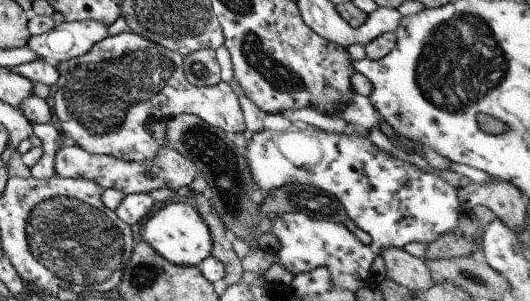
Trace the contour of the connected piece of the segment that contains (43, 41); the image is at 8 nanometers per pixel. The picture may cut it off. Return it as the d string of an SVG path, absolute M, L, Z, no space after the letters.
M64 21L48 32L30 35L26 46L36 57L57 65L83 55L93 44L106 38L107 26L98 21Z

